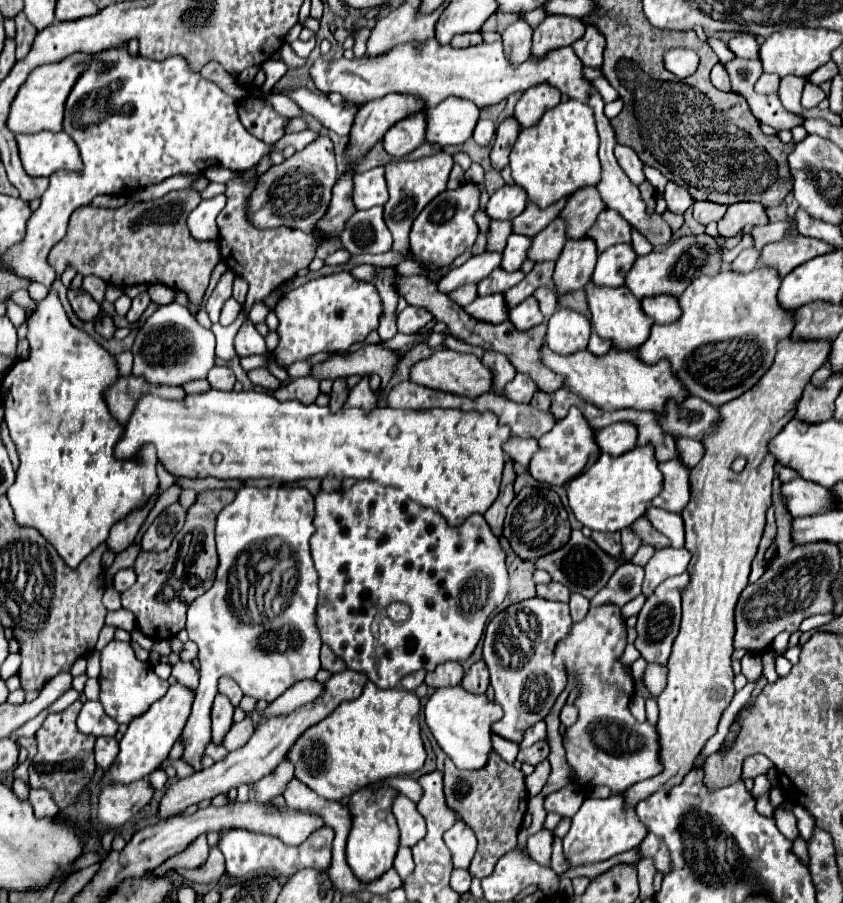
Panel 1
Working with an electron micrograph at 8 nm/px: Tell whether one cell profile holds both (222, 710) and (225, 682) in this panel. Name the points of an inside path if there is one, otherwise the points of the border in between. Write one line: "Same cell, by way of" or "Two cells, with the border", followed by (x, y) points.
Two cells, with the border (218, 693), (227, 696), (227, 698), (231, 701), (231, 704), (233, 704), (233, 706), (235, 707)

